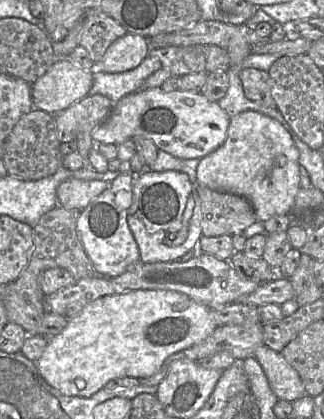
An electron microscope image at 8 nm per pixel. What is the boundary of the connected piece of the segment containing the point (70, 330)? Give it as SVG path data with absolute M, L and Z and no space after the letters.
M131 290L101 297L68 319L66 327L47 340L41 357L34 362L48 385L64 396L91 397L109 381L123 377L142 379L157 373L170 355L189 348L211 335L217 324L210 309L187 295L169 290Z

